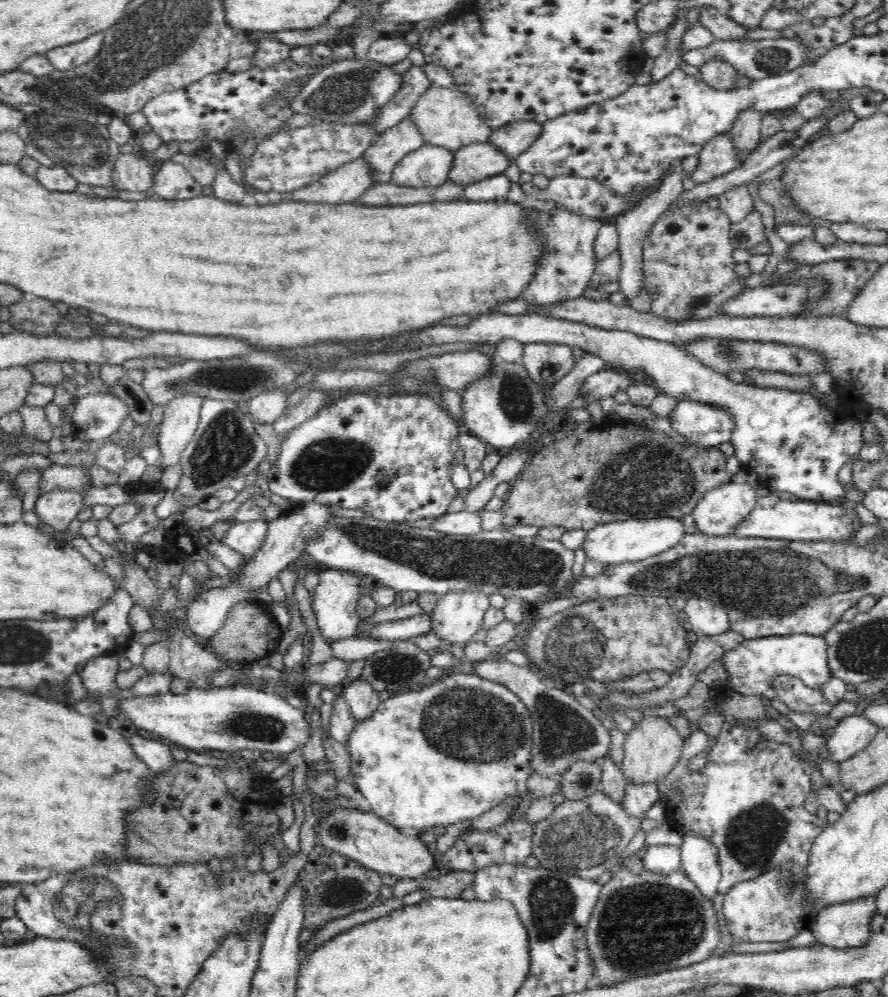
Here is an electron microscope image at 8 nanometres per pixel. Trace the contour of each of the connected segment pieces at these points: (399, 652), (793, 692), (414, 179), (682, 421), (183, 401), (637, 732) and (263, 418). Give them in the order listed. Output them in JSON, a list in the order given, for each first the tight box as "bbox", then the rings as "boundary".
[{"bbox":[363,641,432,696],"boundary":[[[397,641],[391,650],[384,650],[370,655],[363,668],[363,676],[376,692],[386,692],[388,696],[416,691],[429,683],[428,668],[432,667],[431,656],[426,651],[418,648],[408,641]]]},{"bbox":[773,675,836,720],"boundary":[[[778,675],[773,680],[773,688],[777,691],[776,698],[784,702],[790,711],[808,712],[814,714],[816,719],[822,718],[822,720],[824,720],[832,718],[830,717],[830,712],[834,710],[836,704],[830,703],[830,701],[824,697],[821,687],[810,688],[799,678],[790,675]]]},{"bbox":[393,144,455,187],"boundary":[[[430,144],[409,152],[393,170],[393,182],[402,186],[435,187],[449,179],[455,153]]]},{"bbox":[668,401,736,448],"boundary":[[[680,401],[668,418],[676,432],[706,448],[730,441],[736,429],[728,409],[699,401]]]},{"bbox":[157,393,203,468],"boundary":[[[183,393],[164,407],[164,417],[159,424],[157,446],[160,449],[160,468],[179,464],[181,452],[193,439],[199,426],[203,397]]]},{"bbox":[623,716,683,784],"boundary":[[[642,716],[634,728],[625,735],[623,744],[623,768],[627,780],[642,784],[642,782],[657,782],[672,772],[683,751],[683,739],[680,733],[670,724],[666,717]]]},{"bbox":[248,388,289,425],"boundary":[[[272,388],[272,391],[258,394],[248,402],[250,413],[257,423],[272,425],[283,416],[289,407],[285,388]]]}]

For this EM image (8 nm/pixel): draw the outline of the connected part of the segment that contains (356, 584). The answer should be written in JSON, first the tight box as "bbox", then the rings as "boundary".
{"bbox":[311,568,364,643],"boundary":[[[330,568],[322,570],[311,607],[316,619],[318,619],[320,632],[328,643],[332,640],[354,636],[354,632],[356,632],[361,621],[357,609],[364,588],[361,584],[362,578],[359,577],[358,573]]]}

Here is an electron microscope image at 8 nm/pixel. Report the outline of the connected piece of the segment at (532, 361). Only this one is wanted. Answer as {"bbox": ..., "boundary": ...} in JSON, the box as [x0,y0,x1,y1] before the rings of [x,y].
{"bbox":[523,343,576,388],"boundary":[[[532,343],[524,345],[523,363],[530,379],[540,388],[550,388],[576,365],[566,344]]]}

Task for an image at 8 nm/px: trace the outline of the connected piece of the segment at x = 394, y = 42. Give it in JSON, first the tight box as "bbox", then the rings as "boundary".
{"bbox":[366,36,420,65],"boundary":[[[404,36],[382,37],[369,45],[366,56],[376,62],[393,65],[408,58],[412,50],[420,48],[419,43],[409,43]]]}

